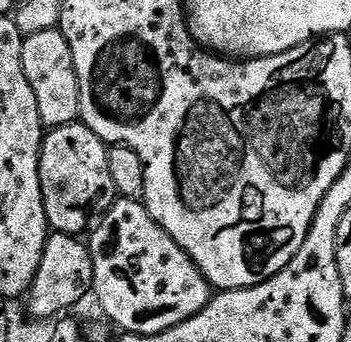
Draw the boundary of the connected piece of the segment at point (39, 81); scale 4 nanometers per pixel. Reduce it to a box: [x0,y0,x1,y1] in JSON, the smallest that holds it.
[21,28,81,130]

